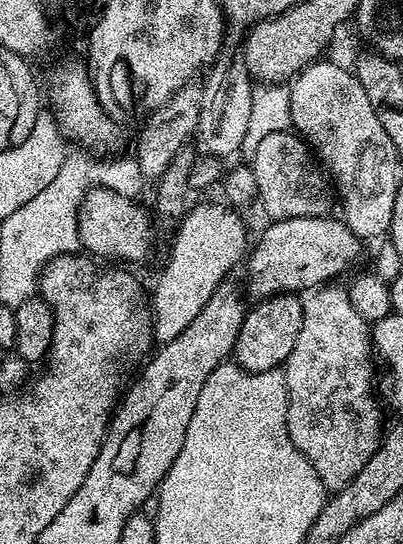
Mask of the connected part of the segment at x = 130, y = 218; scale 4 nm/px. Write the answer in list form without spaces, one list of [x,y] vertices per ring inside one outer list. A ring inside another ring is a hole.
[[[94,187],[86,193],[79,208],[78,235],[80,246],[92,256],[107,261],[141,261],[153,245],[152,214],[129,199],[124,192]]]

